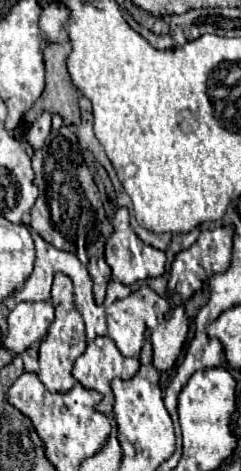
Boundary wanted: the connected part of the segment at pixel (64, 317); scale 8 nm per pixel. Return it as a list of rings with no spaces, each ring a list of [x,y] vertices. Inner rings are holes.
[[[58,272],[54,276],[54,284],[52,284],[52,304],[56,308],[56,318],[54,322],[50,324],[48,328],[48,334],[46,338],[40,342],[40,358],[38,358],[38,378],[40,382],[50,390],[50,392],[68,392],[70,388],[74,388],[76,380],[72,376],[72,366],[74,366],[74,360],[78,356],[82,355],[86,349],[85,341],[85,325],[80,312],[76,310],[76,304],[74,304],[74,292],[72,292],[72,280]],[[72,330],[78,330],[78,334],[82,334],[77,344],[70,346],[70,334]]]

